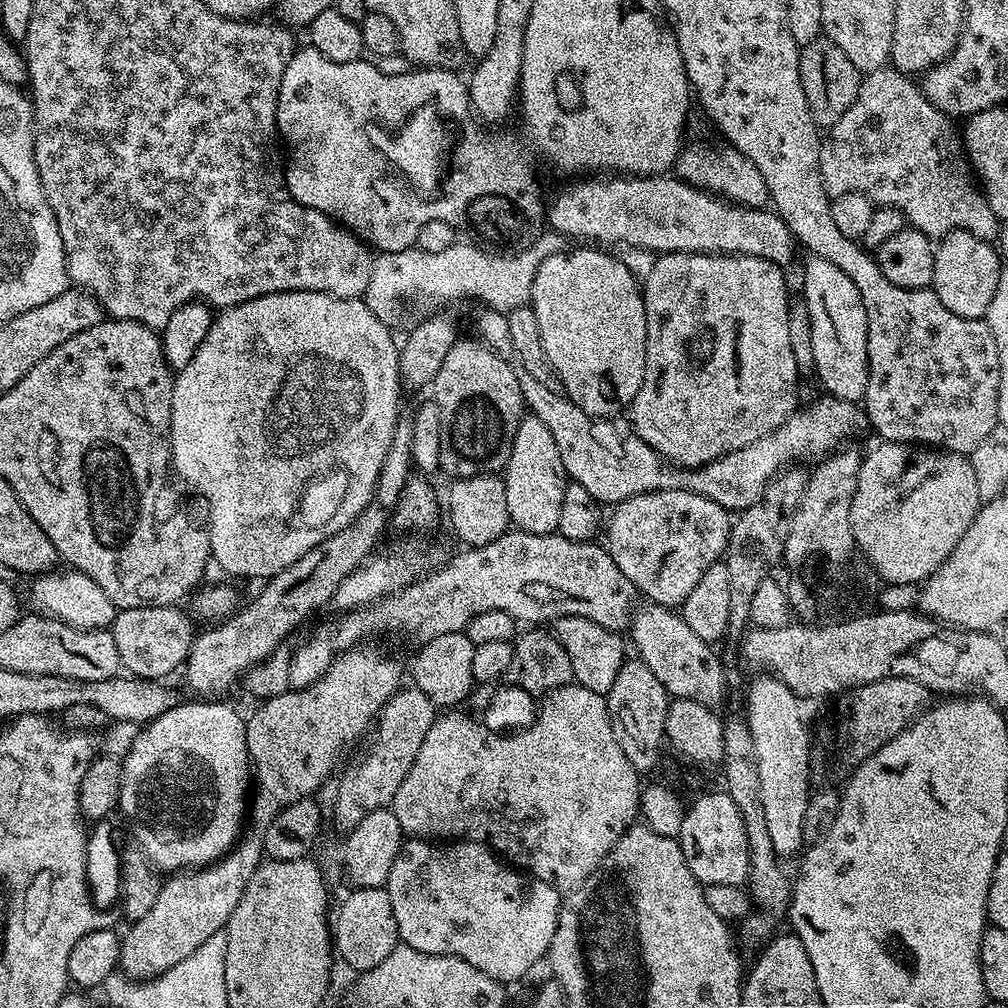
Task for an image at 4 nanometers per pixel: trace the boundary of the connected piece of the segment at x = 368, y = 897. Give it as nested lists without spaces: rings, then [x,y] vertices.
[[[387,887],[382,888],[352,888],[349,896],[340,904],[340,909],[335,909],[334,923],[331,925],[334,952],[337,957],[344,959],[348,968],[353,968],[356,974],[374,970],[374,966],[382,966],[386,958],[390,958],[392,951],[397,948],[400,935],[398,922],[394,922],[394,906],[390,906],[390,894]]]

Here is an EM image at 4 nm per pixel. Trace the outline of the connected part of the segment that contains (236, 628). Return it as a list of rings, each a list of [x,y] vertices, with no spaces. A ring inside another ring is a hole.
[[[402,414],[396,419],[394,438],[390,438],[390,450],[386,450],[386,458],[382,460],[382,470],[372,500],[361,510],[358,518],[342,526],[338,534],[326,538],[326,542],[314,546],[314,550],[302,554],[298,562],[286,566],[286,570],[277,576],[268,577],[261,587],[265,588],[248,605],[245,603],[227,620],[205,627],[208,629],[193,639],[186,661],[188,684],[194,691],[204,695],[201,697],[219,697],[216,695],[226,691],[235,680],[237,683],[249,668],[271,656],[299,624],[306,623],[319,608],[327,609],[344,579],[377,551],[376,543],[384,530],[389,529],[390,514],[396,511],[402,490],[414,472],[413,442],[412,416]]]

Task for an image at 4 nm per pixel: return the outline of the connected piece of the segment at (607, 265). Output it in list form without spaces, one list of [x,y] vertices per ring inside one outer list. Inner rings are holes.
[[[576,246],[571,250],[554,254],[553,257],[546,258],[542,266],[538,266],[538,274],[534,274],[532,283],[532,299],[530,306],[534,310],[534,315],[538,318],[538,331],[542,334],[542,350],[546,350],[546,358],[550,362],[552,371],[555,372],[558,379],[562,381],[563,391],[569,400],[574,401],[577,406],[586,414],[591,416],[611,416],[619,417],[620,412],[629,407],[633,398],[638,394],[642,386],[642,378],[646,374],[646,310],[644,309],[644,294],[642,284],[638,277],[624,265],[623,259],[619,255],[611,256],[611,251],[601,250],[596,246]]]

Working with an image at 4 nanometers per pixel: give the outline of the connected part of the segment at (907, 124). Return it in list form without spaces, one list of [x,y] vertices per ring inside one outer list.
[[[891,66],[869,72],[861,79],[858,98],[851,104],[850,109],[842,114],[842,118],[829,128],[821,141],[819,168],[824,188],[833,199],[840,197],[842,194],[864,192],[879,207],[895,207],[903,213],[911,227],[926,234],[931,240],[940,240],[956,229],[965,229],[974,233],[978,238],[989,242],[995,241],[999,237],[1002,224],[994,214],[994,210],[990,209],[989,200],[984,196],[983,189],[979,188],[971,164],[968,161],[967,152],[964,149],[963,137],[957,125],[956,128],[954,126],[955,121],[926,99],[919,85],[917,83],[915,85],[911,80],[913,79],[909,75]]]

